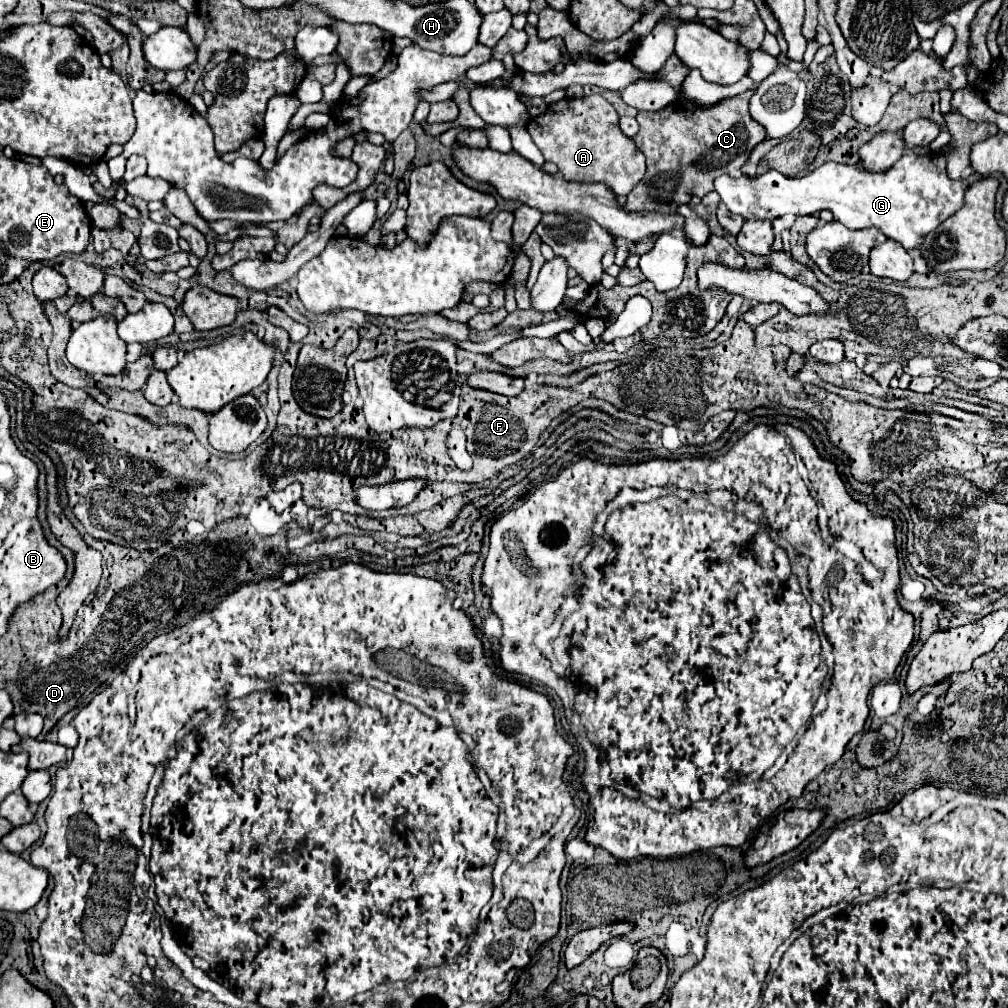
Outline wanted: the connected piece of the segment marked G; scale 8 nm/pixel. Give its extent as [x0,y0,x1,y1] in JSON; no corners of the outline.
[715,152,965,250]

